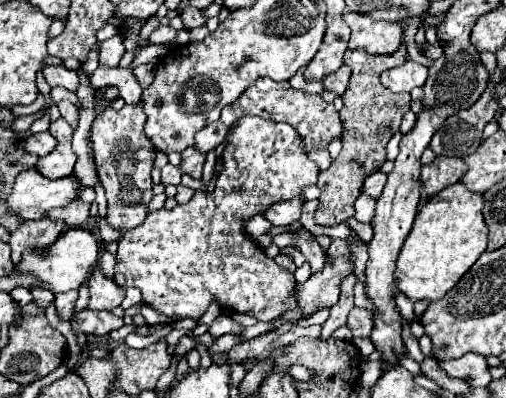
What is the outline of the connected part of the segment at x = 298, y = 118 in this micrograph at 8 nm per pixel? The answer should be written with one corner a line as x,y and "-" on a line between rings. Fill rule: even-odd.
260,78
258,82
254,82
254,86
248,86
246,92
236,102
222,109
218,122
212,122
212,124
204,126
196,134
194,148
202,154
208,154
210,150
214,150
216,146
222,144
222,138
227,135
230,126
236,121
236,116
246,116
246,114
262,116
262,118
268,118
268,120
274,120
274,122
286,122
286,124
294,126
294,130
302,138
306,150
326,148
332,138
340,138
340,134
342,134
340,118
338,118
338,112
334,110
333,103
324,102
318,94
294,90
289,81
276,84
270,78

